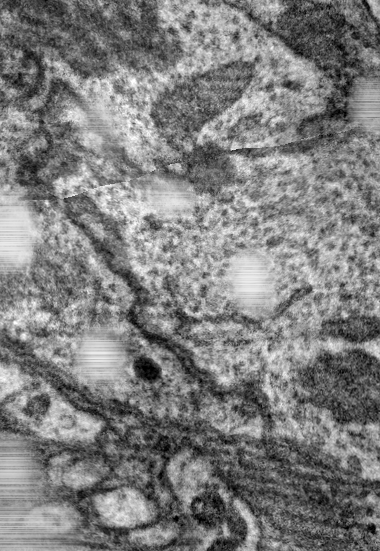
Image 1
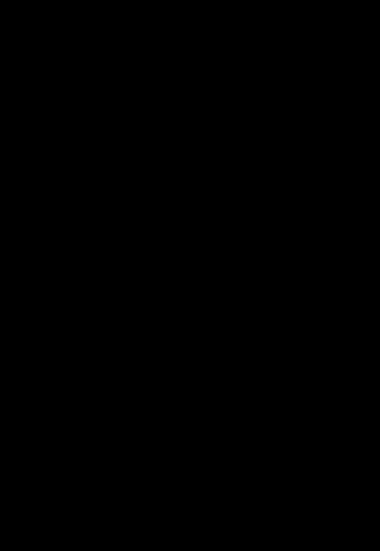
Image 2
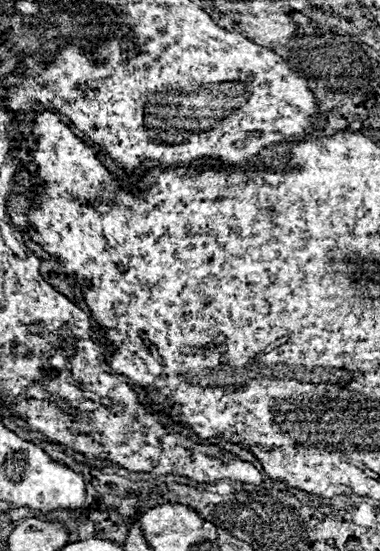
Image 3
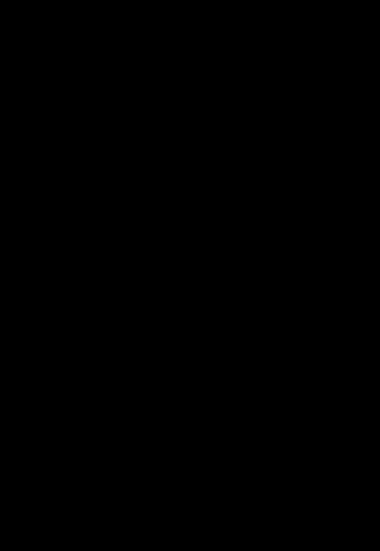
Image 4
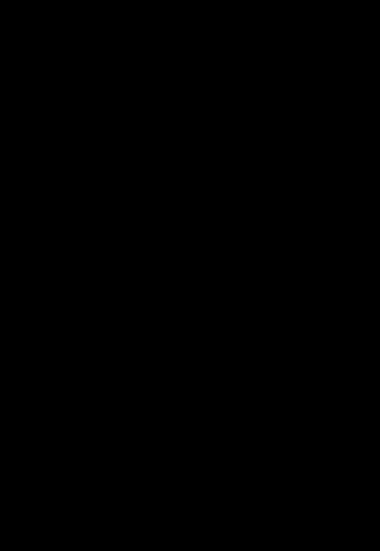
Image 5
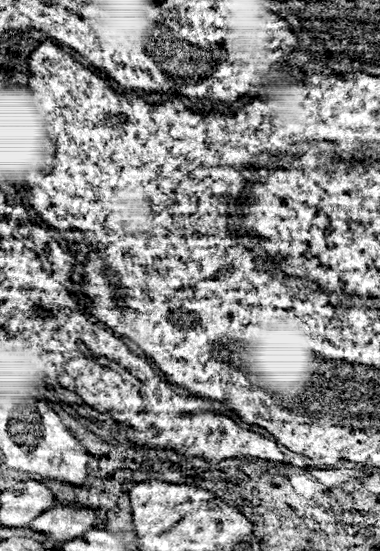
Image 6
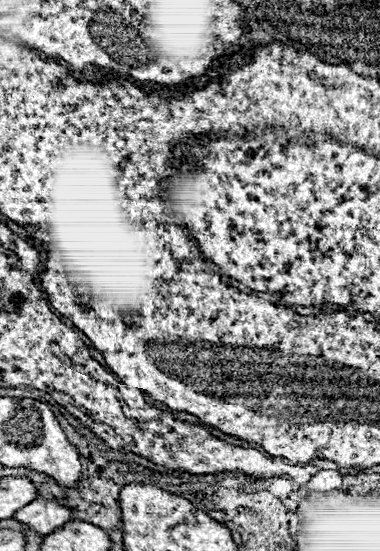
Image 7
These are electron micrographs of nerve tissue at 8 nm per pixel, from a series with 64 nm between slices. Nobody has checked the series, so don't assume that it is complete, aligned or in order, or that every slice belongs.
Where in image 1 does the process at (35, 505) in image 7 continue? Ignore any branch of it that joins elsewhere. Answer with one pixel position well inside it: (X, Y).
(131, 506)

